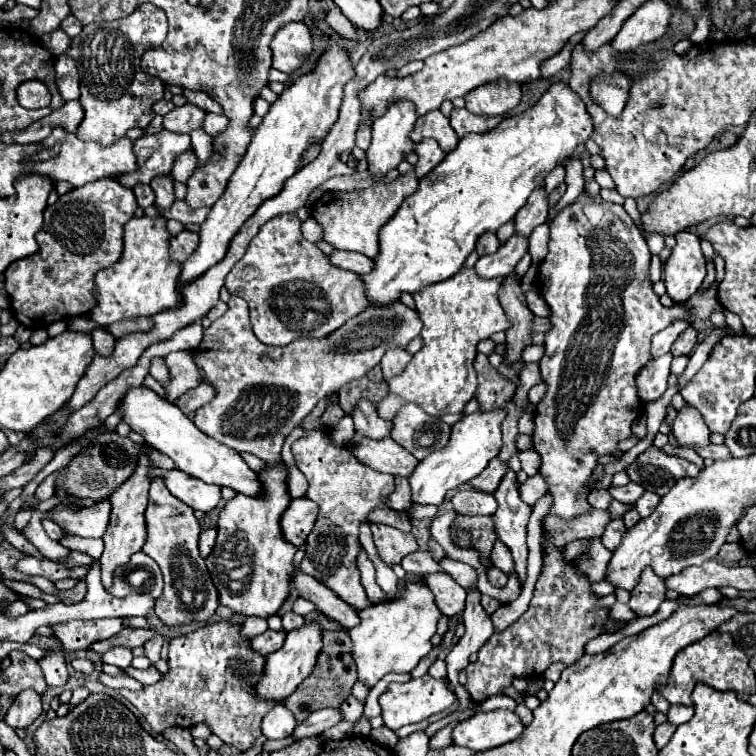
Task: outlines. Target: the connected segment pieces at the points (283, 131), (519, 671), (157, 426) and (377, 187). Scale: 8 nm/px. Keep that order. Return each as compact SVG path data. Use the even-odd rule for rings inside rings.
M330 46L328 52L320 58L316 70L294 80L280 94L280 98L270 106L262 124L254 130L252 142L242 162L238 164L236 172L232 174L224 194L218 198L218 202L212 206L210 214L206 216L204 224L200 226L200 244L196 252L182 264L182 272L176 284L178 290L176 306L182 304L180 288L200 278L202 272L206 272L210 266L218 264L226 256L230 240L236 236L242 224L258 210L258 206L264 200L276 196L282 190L284 182L304 166L302 162L304 152L312 144L322 142L326 138L332 124L338 120L338 108L342 104L344 84L352 76L354 76L354 68L350 64L348 54L338 46Z
M548 548L530 608L514 622L514 626L500 634L492 634L492 638L480 648L478 660L468 664L468 682L464 688L470 698L480 704L490 696L500 694L500 690L510 686L514 678L544 674L554 662L564 662L566 666L576 664L584 654L584 644L606 632L604 622L608 620L608 610L598 610L596 602L598 598L590 592L586 576L582 576L572 562L562 558L562 550L552 552L552 548Z
M146 386L130 388L126 398L120 402L120 410L124 414L124 420L130 424L130 428L138 432L146 444L170 456L176 462L178 470L194 478L200 478L206 484L228 486L244 496L252 498L262 496L260 476L252 468L248 468L248 464L242 460L242 456L236 450L204 436L204 432L200 432L196 424L184 412L180 412L180 408L176 408L176 404L160 398L150 388Z
M414 172L400 174L390 184L374 184L366 190L352 192L326 192L318 202L312 204L312 218L322 226L322 240L336 250L350 250L374 258L378 254L378 230L396 214L406 196L418 188Z

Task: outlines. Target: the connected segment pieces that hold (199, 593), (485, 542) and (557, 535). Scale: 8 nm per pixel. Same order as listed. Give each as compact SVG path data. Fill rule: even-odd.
M154 478L150 486L146 526L148 526L148 538L142 552L154 558L164 574L164 592L154 606L156 616L166 626L208 622L214 616L214 610L218 608L218 600L206 564L198 554L200 522L194 518L194 510L186 506L182 500L178 500L176 496L172 496L164 486L164 480L160 478Z
M458 516L458 528L464 528L474 538L474 548L478 552L490 552L496 542L496 530L492 524L492 516Z
M592 510L590 514L580 514L570 520L550 514L544 520L542 554L546 552L546 544L552 544L554 548L560 550L572 540L582 540L588 536L602 536L608 522L610 522L608 510Z

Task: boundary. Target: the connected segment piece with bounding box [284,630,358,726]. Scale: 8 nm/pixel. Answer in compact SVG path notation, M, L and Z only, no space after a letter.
M324 630L322 632L322 650L318 654L312 674L300 684L300 688L292 696L288 696L284 700L284 706L294 714L294 720L300 726L314 710L338 708L350 696L350 690L356 680L358 680L358 676L356 676L356 664L352 658L352 640L350 640L348 632Z

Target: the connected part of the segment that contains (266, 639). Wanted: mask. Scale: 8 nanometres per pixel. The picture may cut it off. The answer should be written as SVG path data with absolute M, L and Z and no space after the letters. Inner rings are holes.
M266 630L264 634L252 638L252 640L250 640L250 646L252 646L256 652L260 652L262 656L266 656L266 654L276 652L276 650L284 644L284 636L286 636L286 632Z

